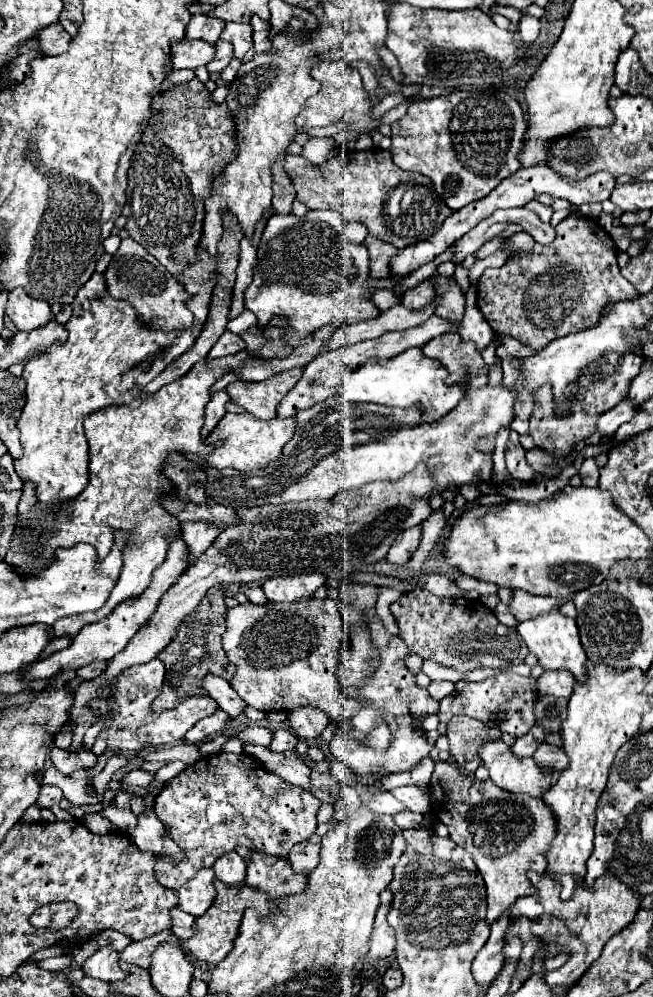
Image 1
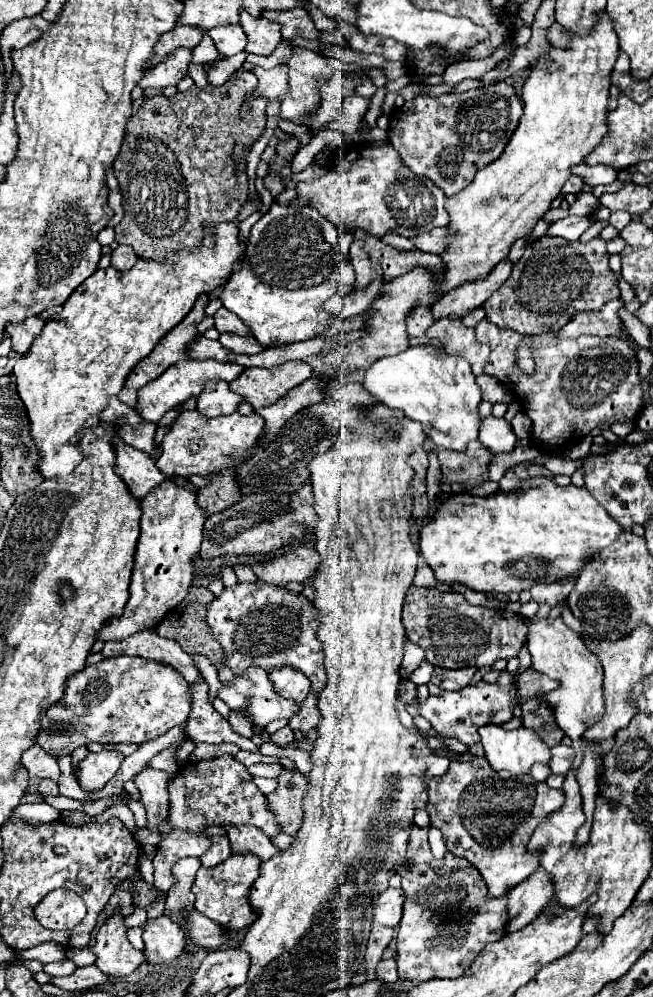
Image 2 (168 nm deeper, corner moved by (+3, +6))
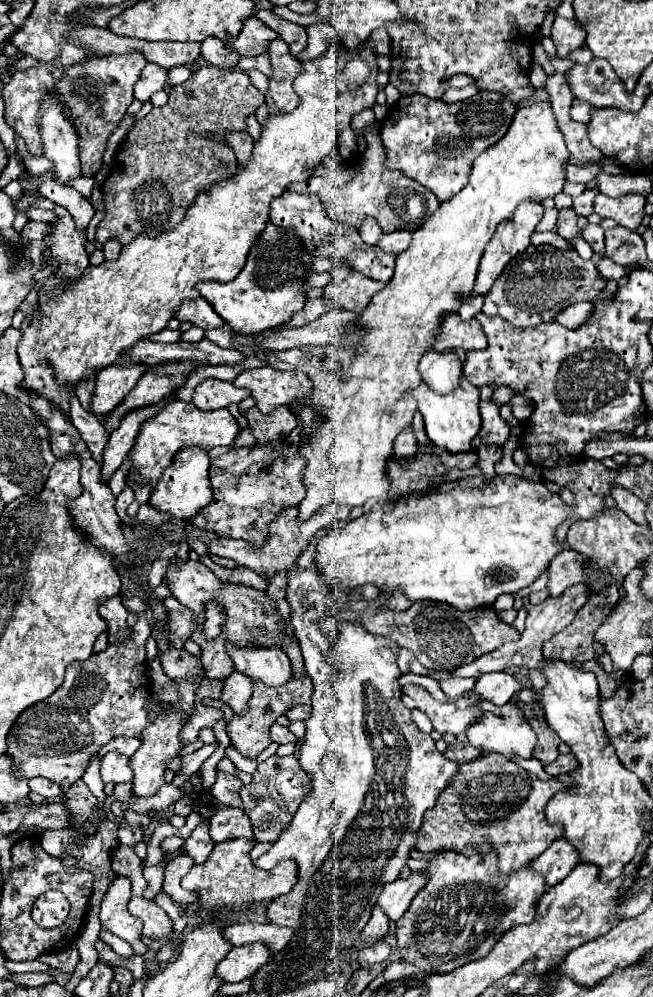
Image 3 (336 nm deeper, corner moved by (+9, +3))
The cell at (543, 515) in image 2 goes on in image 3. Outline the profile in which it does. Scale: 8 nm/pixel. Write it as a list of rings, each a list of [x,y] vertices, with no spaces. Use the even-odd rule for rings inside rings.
[[[479,474],[445,482],[431,494],[397,500],[381,510],[345,522],[317,542],[313,562],[325,590],[353,592],[361,590],[365,584],[373,584],[387,596],[403,592],[411,602],[437,600],[469,612],[493,604],[501,594],[515,594],[523,586],[533,584],[549,566],[551,558],[563,550],[553,534],[567,518],[575,518],[573,506],[563,504],[543,482],[531,482],[513,474],[497,474],[493,480],[485,480],[485,476]]]

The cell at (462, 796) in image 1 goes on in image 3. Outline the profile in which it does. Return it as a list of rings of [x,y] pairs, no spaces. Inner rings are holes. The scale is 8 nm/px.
[[[485,756],[461,764],[459,774],[439,794],[437,804],[425,812],[421,828],[417,830],[419,852],[455,850],[461,854],[485,854],[497,850],[499,870],[513,872],[525,862],[535,860],[553,840],[561,836],[561,826],[547,824],[545,806],[559,790],[567,790],[559,780],[539,780],[535,774],[519,768],[503,756]],[[457,842],[495,842],[485,846],[457,848]]]

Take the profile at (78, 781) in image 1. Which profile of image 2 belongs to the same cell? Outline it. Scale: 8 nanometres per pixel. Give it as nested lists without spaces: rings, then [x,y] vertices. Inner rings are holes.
[[[101,751],[101,753],[89,753],[75,769],[75,779],[79,787],[87,793],[99,791],[105,787],[105,783],[117,773],[123,753],[119,751]]]

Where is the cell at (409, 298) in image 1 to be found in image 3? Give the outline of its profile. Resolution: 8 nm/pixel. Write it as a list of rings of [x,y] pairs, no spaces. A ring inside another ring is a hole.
[[[427,352],[419,362],[423,382],[439,394],[453,392],[461,382],[463,368],[455,352]]]

